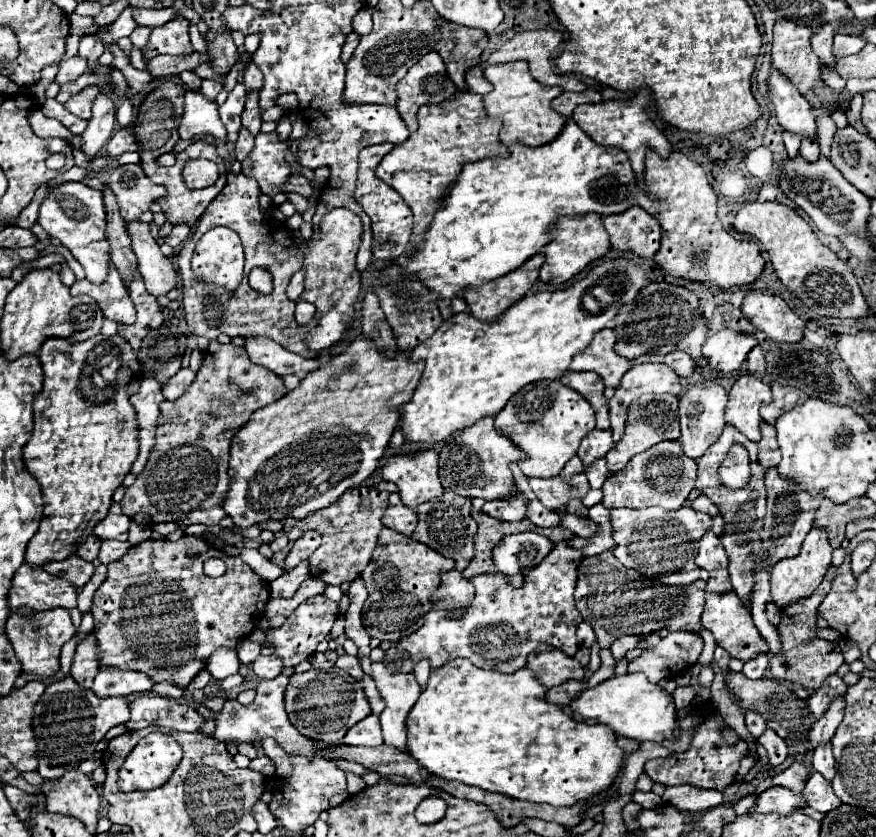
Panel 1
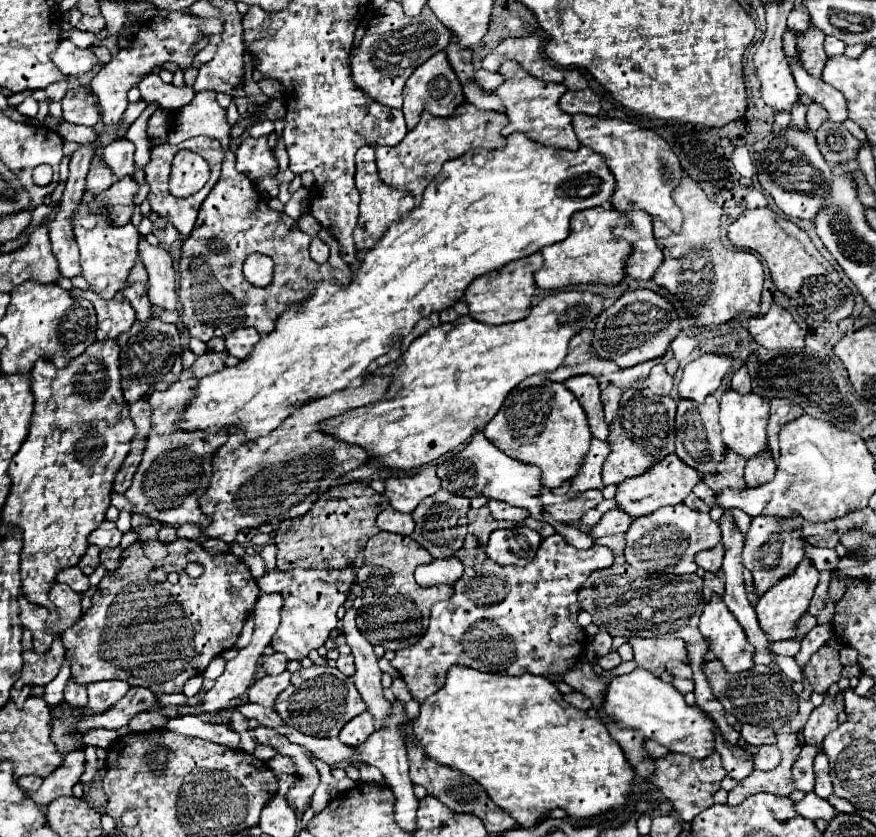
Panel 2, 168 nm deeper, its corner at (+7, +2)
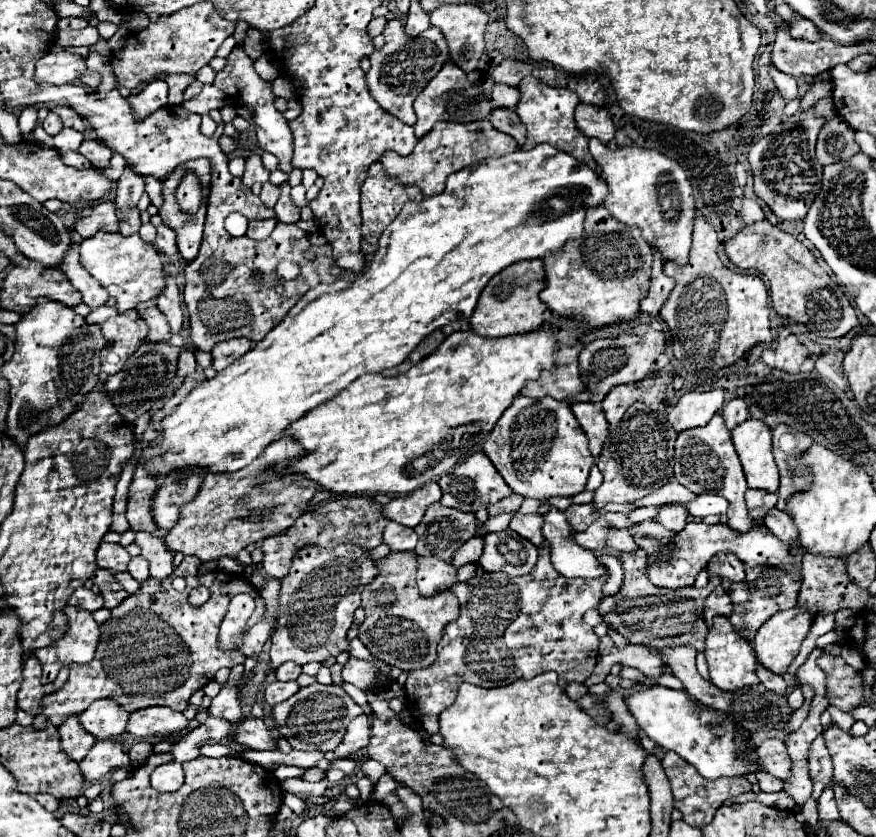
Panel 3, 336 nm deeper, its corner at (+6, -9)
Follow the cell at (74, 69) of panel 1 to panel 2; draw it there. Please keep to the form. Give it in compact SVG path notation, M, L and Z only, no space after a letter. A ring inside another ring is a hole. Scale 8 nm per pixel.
M65 75L63 79L59 79L59 81L51 83L51 85L47 85L45 93L47 93L49 101L61 101L61 99L63 99L63 95L65 95L65 91L69 89L69 81L71 81L71 77L69 77L69 75Z

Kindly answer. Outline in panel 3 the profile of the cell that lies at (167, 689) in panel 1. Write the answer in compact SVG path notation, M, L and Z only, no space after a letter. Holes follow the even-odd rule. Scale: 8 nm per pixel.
M154 706L154 708L144 708L138 712L130 714L126 732L130 736L166 736L172 732L180 732L188 728L188 718L182 712L174 712L166 706Z

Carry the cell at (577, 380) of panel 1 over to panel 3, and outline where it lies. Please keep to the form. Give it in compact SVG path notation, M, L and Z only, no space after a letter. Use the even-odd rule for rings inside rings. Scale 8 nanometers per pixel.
M580 402L572 406L572 412L580 424L580 428L586 432L590 440L590 452L592 456L598 456L602 450L602 444L608 436L608 422L604 418L602 406L592 402Z

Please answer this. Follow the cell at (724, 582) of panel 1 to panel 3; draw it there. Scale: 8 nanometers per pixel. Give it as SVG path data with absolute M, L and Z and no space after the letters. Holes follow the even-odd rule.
M716 586L716 590L704 600L704 622L706 622L706 626L710 626L712 618L718 614L728 618L732 614L732 608L734 608L734 604L732 604L730 596L726 594L726 590L722 586Z

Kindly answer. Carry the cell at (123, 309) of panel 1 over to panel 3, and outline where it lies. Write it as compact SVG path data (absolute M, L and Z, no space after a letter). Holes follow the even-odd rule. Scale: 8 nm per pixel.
M102 306L92 310L86 320L100 326L106 340L106 346L102 350L104 376L120 372L128 356L132 356L148 336L148 326L136 310L120 314L112 306Z

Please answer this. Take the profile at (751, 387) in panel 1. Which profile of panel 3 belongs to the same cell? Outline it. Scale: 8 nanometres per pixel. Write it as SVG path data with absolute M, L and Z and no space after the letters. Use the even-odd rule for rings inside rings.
M748 420L732 430L732 440L740 456L750 488L778 492L778 466L772 456L772 438L764 422Z

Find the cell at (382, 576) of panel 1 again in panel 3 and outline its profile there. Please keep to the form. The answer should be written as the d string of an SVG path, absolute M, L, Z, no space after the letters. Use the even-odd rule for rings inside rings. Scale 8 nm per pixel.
M390 552L386 558L382 558L378 562L380 568L380 576L368 584L362 592L362 606L366 610L366 622L360 626L360 640L364 642L364 646L372 652L372 656L376 656L378 660L390 664L390 666L398 666L400 670L418 670L418 668L428 668L434 664L436 654L436 646L442 638L444 626L452 620L458 618L460 614L460 602L456 600L456 596L450 591L445 590L433 598L424 598L418 588L416 588L416 554L414 552Z

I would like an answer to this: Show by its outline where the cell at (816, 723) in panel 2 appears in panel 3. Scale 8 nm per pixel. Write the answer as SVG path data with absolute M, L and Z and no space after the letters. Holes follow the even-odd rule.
M816 738L812 748L810 748L810 778L814 782L814 792L812 792L812 798L820 798L822 790L826 786L832 784L832 760L830 760L830 754L826 750L826 744L824 744L824 738Z

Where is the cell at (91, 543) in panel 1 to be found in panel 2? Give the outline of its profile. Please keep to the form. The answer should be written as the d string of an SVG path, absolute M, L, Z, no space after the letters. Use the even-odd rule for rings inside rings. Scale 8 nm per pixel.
M89 545L87 547L87 553L81 557L81 565L93 565L93 567L97 567L99 565L99 547L93 547L93 545Z

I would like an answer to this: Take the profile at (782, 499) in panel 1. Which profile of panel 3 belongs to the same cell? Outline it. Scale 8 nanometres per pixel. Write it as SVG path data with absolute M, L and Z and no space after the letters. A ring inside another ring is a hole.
M760 566L760 568L746 568L746 584L750 588L750 598L748 598L748 602L734 606L734 614L730 616L730 622L742 634L742 638L752 642L758 628L768 618L772 618L780 610L788 610L788 608L796 606L800 580L796 580L796 574L782 574L782 570Z

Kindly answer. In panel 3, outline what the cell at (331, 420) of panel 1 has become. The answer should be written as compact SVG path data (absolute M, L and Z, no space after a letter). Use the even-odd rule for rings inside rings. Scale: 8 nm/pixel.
M282 436L272 442L250 466L244 466L234 474L206 474L200 492L192 502L182 506L174 530L166 534L164 542L168 550L182 552L184 556L196 556L200 562L210 562L220 556L234 558L242 548L288 530L306 510L308 500L318 490L318 484L302 478L302 474L286 474L262 486L250 486L250 482L274 462L296 456L302 456L302 446L288 436Z

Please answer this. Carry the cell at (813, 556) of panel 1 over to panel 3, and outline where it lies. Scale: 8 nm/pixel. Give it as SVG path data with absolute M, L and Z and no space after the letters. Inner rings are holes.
M798 606L774 614L770 622L764 622L752 642L758 662L774 674L786 674L810 626L810 614L802 614Z

